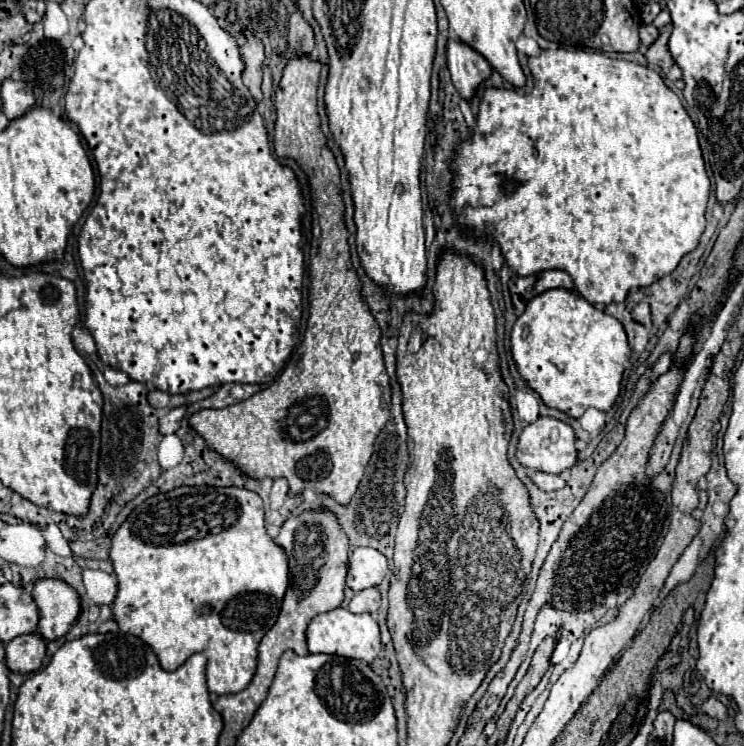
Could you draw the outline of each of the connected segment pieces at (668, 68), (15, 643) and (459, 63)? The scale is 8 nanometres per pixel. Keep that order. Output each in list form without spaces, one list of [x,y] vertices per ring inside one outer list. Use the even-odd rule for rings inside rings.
[[[667,24],[667,26],[663,26],[659,30],[659,38],[649,46],[645,58],[647,58],[647,62],[657,64],[667,74],[669,80],[679,80],[681,78],[681,68],[673,62],[669,50],[667,50],[667,42],[669,42],[669,36],[671,36],[671,28],[673,26]]]
[[[39,634],[17,636],[5,646],[5,662],[15,674],[29,674],[41,668],[45,658],[45,642]]]
[[[449,40],[447,44],[447,64],[451,70],[451,80],[459,90],[463,100],[471,100],[481,86],[491,76],[489,62],[479,56],[473,48],[463,44],[461,40]]]

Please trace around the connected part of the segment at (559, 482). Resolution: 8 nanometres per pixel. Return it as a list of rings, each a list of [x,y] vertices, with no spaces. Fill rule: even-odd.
[[[529,472],[531,480],[541,488],[541,490],[559,490],[563,488],[567,482],[561,478],[561,476],[555,476],[555,474],[545,474],[545,472]]]

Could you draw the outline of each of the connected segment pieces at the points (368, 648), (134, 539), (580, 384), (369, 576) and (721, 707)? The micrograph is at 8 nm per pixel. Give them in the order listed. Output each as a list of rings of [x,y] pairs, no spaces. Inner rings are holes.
[[[339,606],[335,610],[317,614],[311,620],[311,624],[307,628],[307,644],[309,644],[309,652],[313,652],[313,654],[337,654],[337,656],[345,656],[345,658],[357,658],[357,660],[371,662],[381,650],[379,624],[367,612],[353,614],[347,608]]]
[[[181,486],[165,494],[157,494],[147,498],[143,504],[139,504],[127,520],[119,526],[119,530],[113,536],[111,544],[111,562],[115,568],[115,574],[119,578],[119,592],[113,602],[113,618],[119,624],[119,628],[127,634],[133,634],[141,638],[145,644],[149,644],[159,662],[165,670],[177,670],[191,654],[205,652],[209,656],[207,662],[207,684],[213,694],[235,694],[247,688],[251,678],[255,676],[257,668],[257,648],[261,638],[265,636],[267,628],[271,628],[279,616],[281,602],[285,596],[285,590],[289,586],[289,564],[285,550],[267,534],[265,530],[265,512],[263,512],[263,500],[257,492],[245,490],[245,488],[215,488],[215,486]]]
[[[565,288],[543,292],[527,304],[525,312],[513,326],[511,352],[529,388],[533,388],[549,408],[557,408],[573,418],[581,418],[589,406],[607,412],[615,404],[621,390],[625,362],[631,356],[627,334],[621,328],[621,322],[615,316],[597,310],[577,290],[569,292]]]
[[[355,548],[349,556],[347,586],[355,592],[379,586],[387,574],[387,558],[375,548]]]
[[[715,696],[707,698],[707,700],[703,702],[701,710],[703,710],[705,714],[709,714],[709,716],[717,718],[717,720],[725,720],[725,718],[727,718],[727,706],[725,706],[723,702],[719,702]]]

